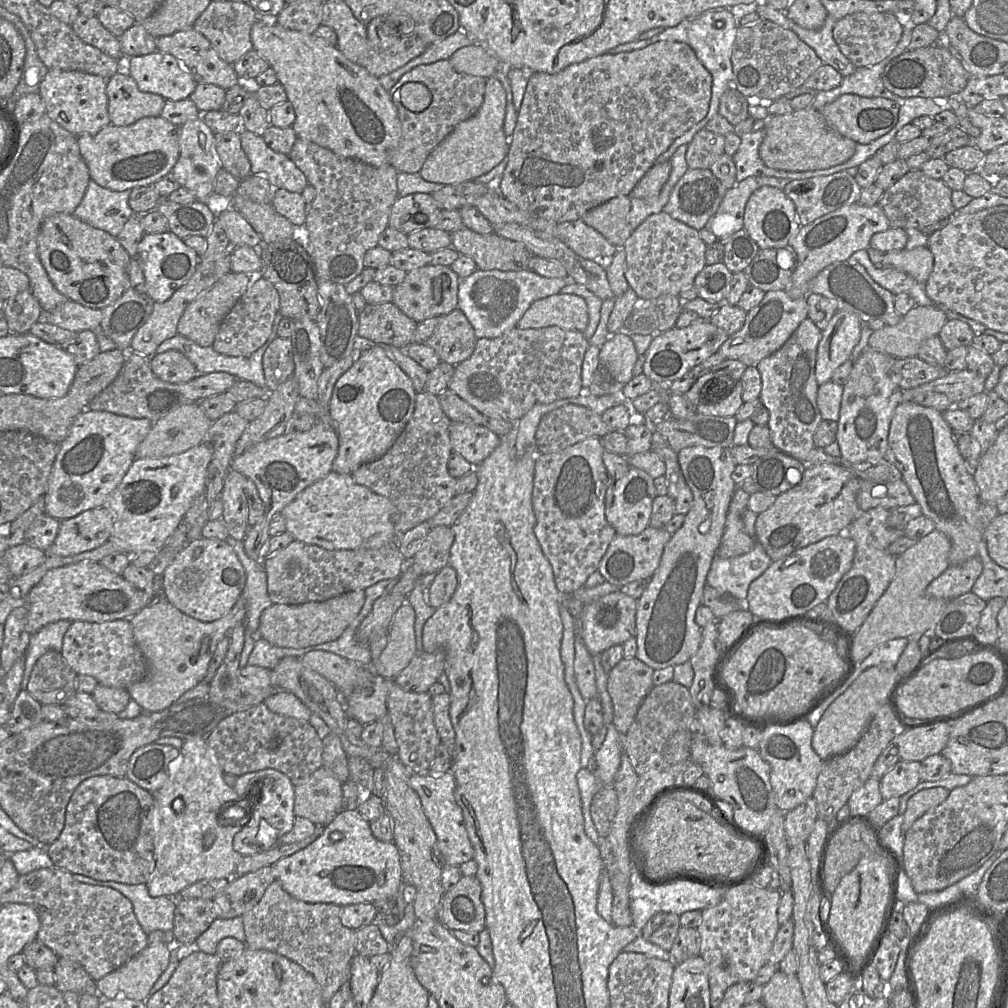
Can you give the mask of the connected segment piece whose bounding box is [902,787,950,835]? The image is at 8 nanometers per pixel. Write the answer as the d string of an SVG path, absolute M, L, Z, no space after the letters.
M943 787L927 788L913 795L907 804L903 816L903 835L911 828L913 823L922 817L930 809L943 803L949 796L950 791Z

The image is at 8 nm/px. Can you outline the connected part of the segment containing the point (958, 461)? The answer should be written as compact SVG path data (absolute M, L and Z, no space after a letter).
M901 401L891 419L885 459L901 472L902 479L921 507L922 514L931 519L935 529L950 540L950 566L959 565L978 556L979 545L984 540L986 528L981 519L981 501L972 471L967 466L966 459L960 454L955 433L943 418L943 413L915 402Z

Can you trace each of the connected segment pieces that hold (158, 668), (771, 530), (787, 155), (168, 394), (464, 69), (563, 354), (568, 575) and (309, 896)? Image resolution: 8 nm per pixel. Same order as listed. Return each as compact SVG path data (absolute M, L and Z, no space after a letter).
M164 596L153 599L148 606L128 619L135 642L147 664L146 676L127 689L133 701L142 707L144 713L156 713L172 706L180 696L203 681L218 642L236 625L244 624L244 619L245 606L241 596L227 614L212 622L202 622L186 615L174 607Z
M833 463L807 465L801 482L778 495L775 502L758 514L756 540L772 561L826 537L844 533L859 514L857 493L859 478L848 468Z
M806 107L785 115L770 116L767 119L759 155L763 163L770 168L802 172L842 164L854 155L855 149L855 141L830 128L819 111Z
M129 350L124 365L117 377L89 404L89 409L106 411L130 418L146 418L156 422L180 406L201 402L204 399L226 392L237 381L226 372L200 374L180 384L168 383L157 378L151 369L148 356Z
M480 43L459 48L448 60L457 72L485 79L500 67L499 60Z
M557 326L514 328L497 338L480 338L472 355L455 365L448 389L483 416L516 423L536 404L582 393L582 362L589 346L582 332Z
M588 437L561 452L536 454L531 504L535 517L534 534L544 557L549 562L557 590L570 596L581 588L587 578L598 570L600 560L615 537L614 528L605 517L605 493L609 478L602 455L602 440Z
M341 809L338 811L335 816L323 826L321 833L316 837L314 841L312 841L309 845L304 847L303 849L279 859L275 864L272 865L274 870L275 879L277 879L283 889L289 893L292 897L308 902L308 903L333 903L340 906L345 906L348 904L357 904L370 902L373 903L378 899L389 899L393 896L400 887L403 887L403 878L402 878L402 868L400 863L400 853L396 846L396 844L391 842L383 842L376 839L371 831L370 822L367 821L361 813L357 809Z

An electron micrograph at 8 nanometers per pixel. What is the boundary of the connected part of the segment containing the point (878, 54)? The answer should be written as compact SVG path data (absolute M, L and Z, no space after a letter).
M856 12L839 20L833 28L833 38L841 52L856 68L876 65L885 60L902 37L899 17L892 13Z

